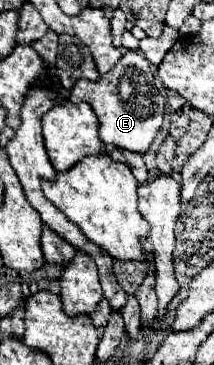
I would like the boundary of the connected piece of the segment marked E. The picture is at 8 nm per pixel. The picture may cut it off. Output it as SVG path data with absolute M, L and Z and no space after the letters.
M125 52L117 66L97 82L77 82L71 90L73 104L87 102L99 118L99 134L105 144L121 150L145 154L163 126L165 98L155 88L155 76L149 60L139 52Z

